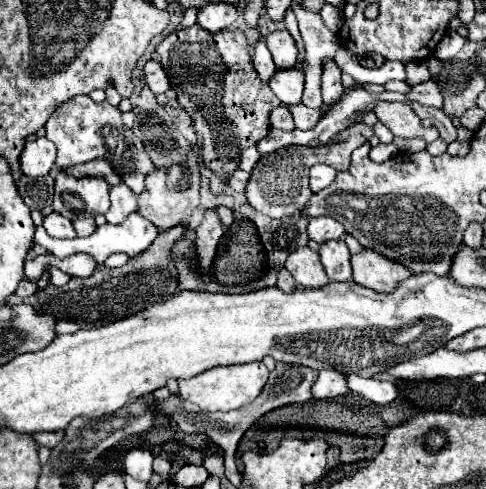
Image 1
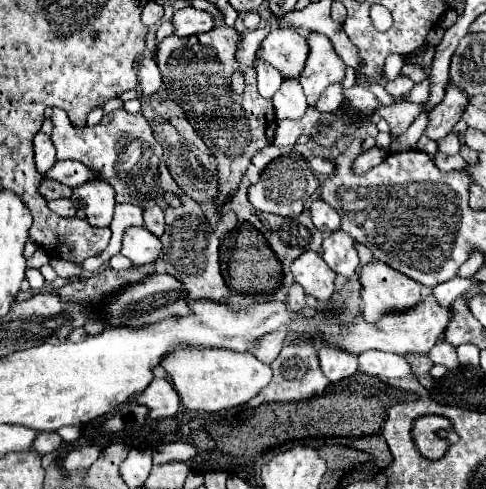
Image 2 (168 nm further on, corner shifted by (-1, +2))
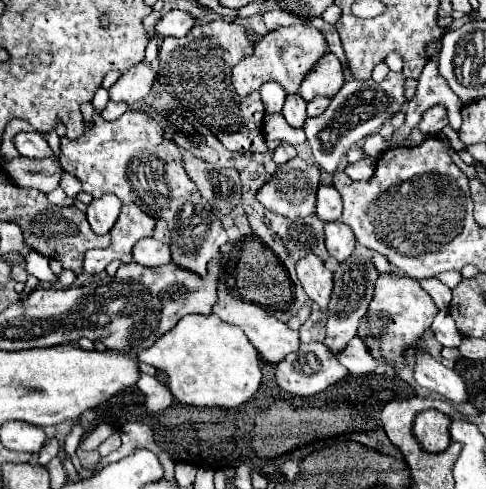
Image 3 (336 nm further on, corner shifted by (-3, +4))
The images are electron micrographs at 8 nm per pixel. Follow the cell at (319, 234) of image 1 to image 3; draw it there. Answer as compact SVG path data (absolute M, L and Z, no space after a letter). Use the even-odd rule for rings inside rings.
M319 185L317 191L317 217L321 221L339 221L341 219L341 199L339 199L339 191L335 191L335 187L331 185Z

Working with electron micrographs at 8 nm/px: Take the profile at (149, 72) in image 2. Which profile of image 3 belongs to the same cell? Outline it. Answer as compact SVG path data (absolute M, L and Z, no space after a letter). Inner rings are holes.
M137 63L129 71L125 71L119 81L109 89L109 97L115 103L135 103L143 99L155 81L157 73L147 63Z

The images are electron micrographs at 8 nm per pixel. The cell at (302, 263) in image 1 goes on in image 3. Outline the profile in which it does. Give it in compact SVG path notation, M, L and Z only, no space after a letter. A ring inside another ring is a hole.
M307 255L299 259L297 275L311 301L317 303L321 311L327 311L333 289L333 271L317 255Z

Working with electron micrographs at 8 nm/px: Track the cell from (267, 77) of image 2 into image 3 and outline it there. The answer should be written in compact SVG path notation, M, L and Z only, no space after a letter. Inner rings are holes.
M265 83L259 93L261 93L261 101L265 105L265 113L267 115L281 113L287 93L283 91L283 87L279 87L279 83Z

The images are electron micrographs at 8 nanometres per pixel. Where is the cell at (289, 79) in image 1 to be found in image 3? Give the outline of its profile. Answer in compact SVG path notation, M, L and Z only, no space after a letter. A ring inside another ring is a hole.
M287 95L285 107L283 107L283 117L291 127L303 127L307 113L305 113L307 101L301 95Z

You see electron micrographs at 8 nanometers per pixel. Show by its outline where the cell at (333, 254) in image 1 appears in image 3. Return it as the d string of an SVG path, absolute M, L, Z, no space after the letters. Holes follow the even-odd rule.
M339 221L325 223L325 243L327 243L329 255L333 259L337 259L339 263L343 263L357 245L351 227L347 227L345 223L339 223Z

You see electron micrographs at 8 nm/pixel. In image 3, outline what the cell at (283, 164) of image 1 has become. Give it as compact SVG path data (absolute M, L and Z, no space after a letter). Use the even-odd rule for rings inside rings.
M295 157L287 163L283 163L277 173L271 177L269 183L265 183L259 193L257 193L257 199L263 207L283 215L283 217L289 217L289 219L303 219L307 215L313 215L315 213L315 193L317 193L317 187L319 187L319 169L317 167L309 167L307 161Z

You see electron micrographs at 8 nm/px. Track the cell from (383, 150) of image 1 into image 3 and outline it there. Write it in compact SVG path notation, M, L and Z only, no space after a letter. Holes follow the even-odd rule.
M363 157L361 161L357 161L353 165L347 165L347 169L345 169L345 173L355 181L371 179L373 171L375 171L375 161L371 157Z

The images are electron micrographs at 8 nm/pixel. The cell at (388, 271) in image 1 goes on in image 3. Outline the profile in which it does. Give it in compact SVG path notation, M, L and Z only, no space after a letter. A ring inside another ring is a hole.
M399 271L383 273L375 283L373 301L369 303L365 323L359 325L357 335L363 339L363 343L367 343L367 349L371 355L375 355L375 359L383 359L393 369L403 369L407 365L405 353L421 341L425 331L431 327L437 311L439 309L435 307L429 293L421 289L415 279Z

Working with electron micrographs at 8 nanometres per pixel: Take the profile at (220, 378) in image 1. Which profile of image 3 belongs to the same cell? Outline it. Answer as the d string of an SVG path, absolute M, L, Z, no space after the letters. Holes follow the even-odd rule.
M185 315L163 339L139 355L139 361L163 371L169 379L171 395L195 407L239 407L249 401L261 383L257 351L247 335L223 323L217 315Z

